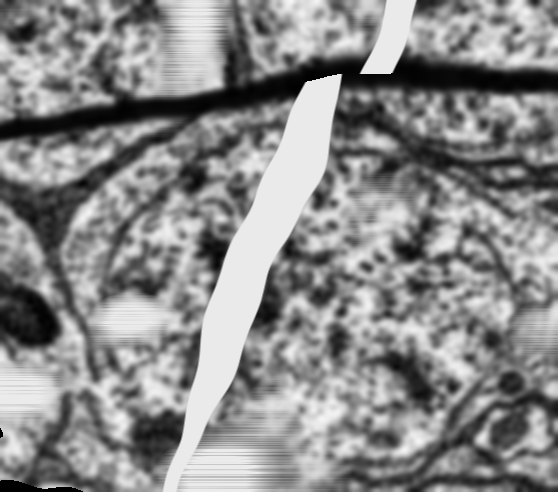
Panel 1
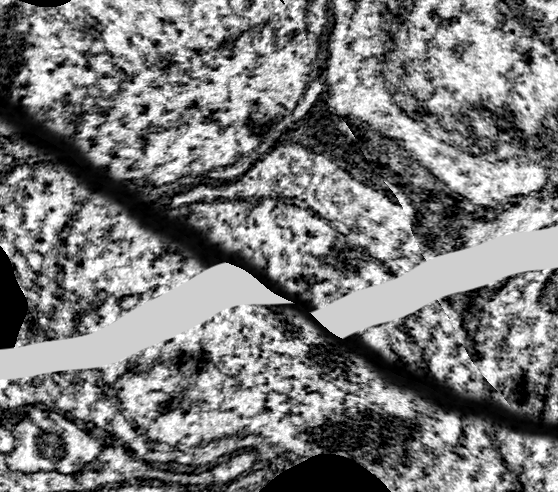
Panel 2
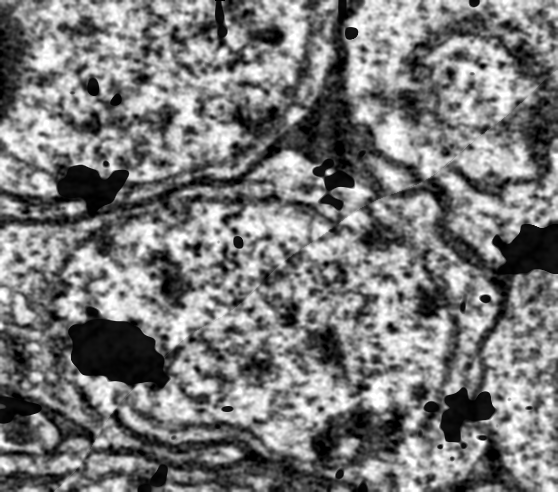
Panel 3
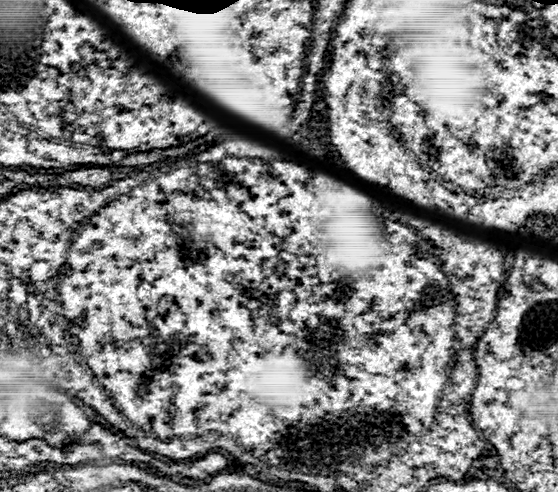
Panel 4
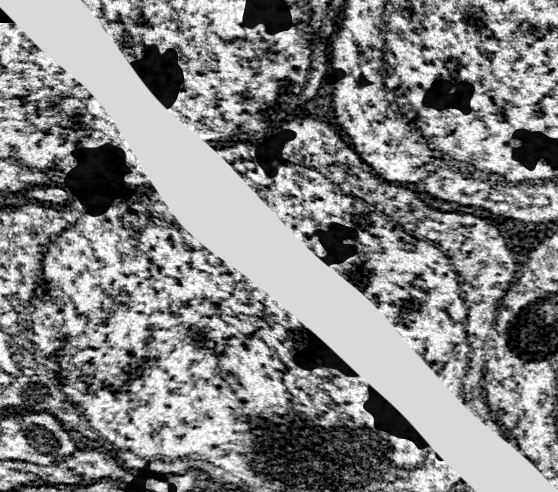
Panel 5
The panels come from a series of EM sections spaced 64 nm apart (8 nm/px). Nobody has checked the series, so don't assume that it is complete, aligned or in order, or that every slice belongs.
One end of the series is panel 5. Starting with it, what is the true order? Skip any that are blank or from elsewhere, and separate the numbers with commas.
5, 1, 4, 2, 3

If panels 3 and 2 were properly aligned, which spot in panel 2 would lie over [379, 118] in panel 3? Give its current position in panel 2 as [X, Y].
[368, 83]

